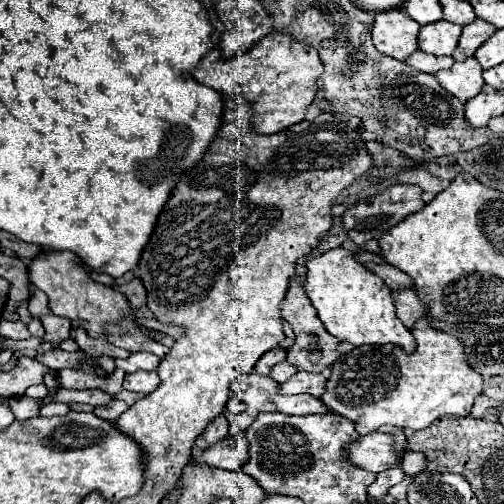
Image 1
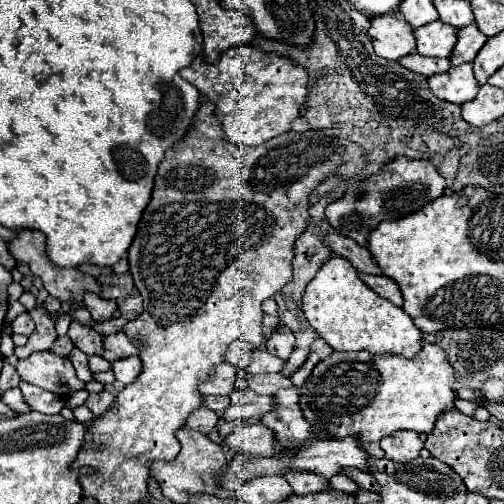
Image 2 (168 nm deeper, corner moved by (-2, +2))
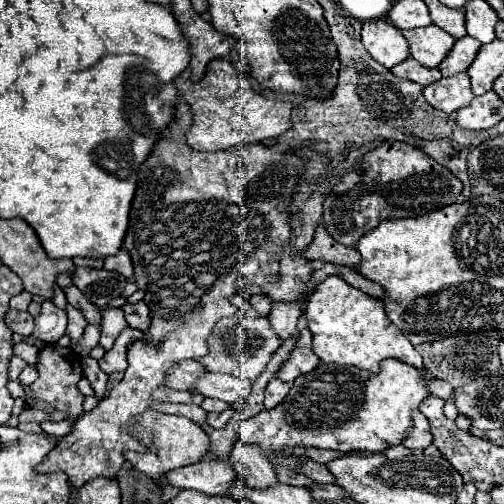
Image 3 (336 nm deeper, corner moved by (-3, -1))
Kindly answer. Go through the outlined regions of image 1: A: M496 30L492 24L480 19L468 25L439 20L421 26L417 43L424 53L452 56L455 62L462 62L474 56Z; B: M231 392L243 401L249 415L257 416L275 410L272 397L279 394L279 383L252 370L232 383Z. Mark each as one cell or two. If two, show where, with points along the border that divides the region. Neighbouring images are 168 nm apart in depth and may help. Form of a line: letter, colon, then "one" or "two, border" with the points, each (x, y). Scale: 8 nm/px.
A: two, border (463, 25), (457, 45), (451, 52), (451, 55)
B: one

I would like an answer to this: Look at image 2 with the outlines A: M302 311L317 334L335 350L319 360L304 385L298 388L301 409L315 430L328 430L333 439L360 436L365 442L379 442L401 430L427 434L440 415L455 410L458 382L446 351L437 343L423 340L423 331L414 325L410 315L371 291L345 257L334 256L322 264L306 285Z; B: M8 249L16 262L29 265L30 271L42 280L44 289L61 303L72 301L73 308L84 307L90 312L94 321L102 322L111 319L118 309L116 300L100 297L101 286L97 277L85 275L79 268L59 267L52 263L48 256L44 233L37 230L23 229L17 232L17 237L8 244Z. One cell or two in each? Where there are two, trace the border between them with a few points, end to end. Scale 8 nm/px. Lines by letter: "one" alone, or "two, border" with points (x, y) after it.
A: two, border (423, 340), (419, 349), (411, 357), (396, 352), (371, 353), (365, 349), (335, 351)
B: two, border (99, 296), (88, 292), (83, 297), (83, 306)

